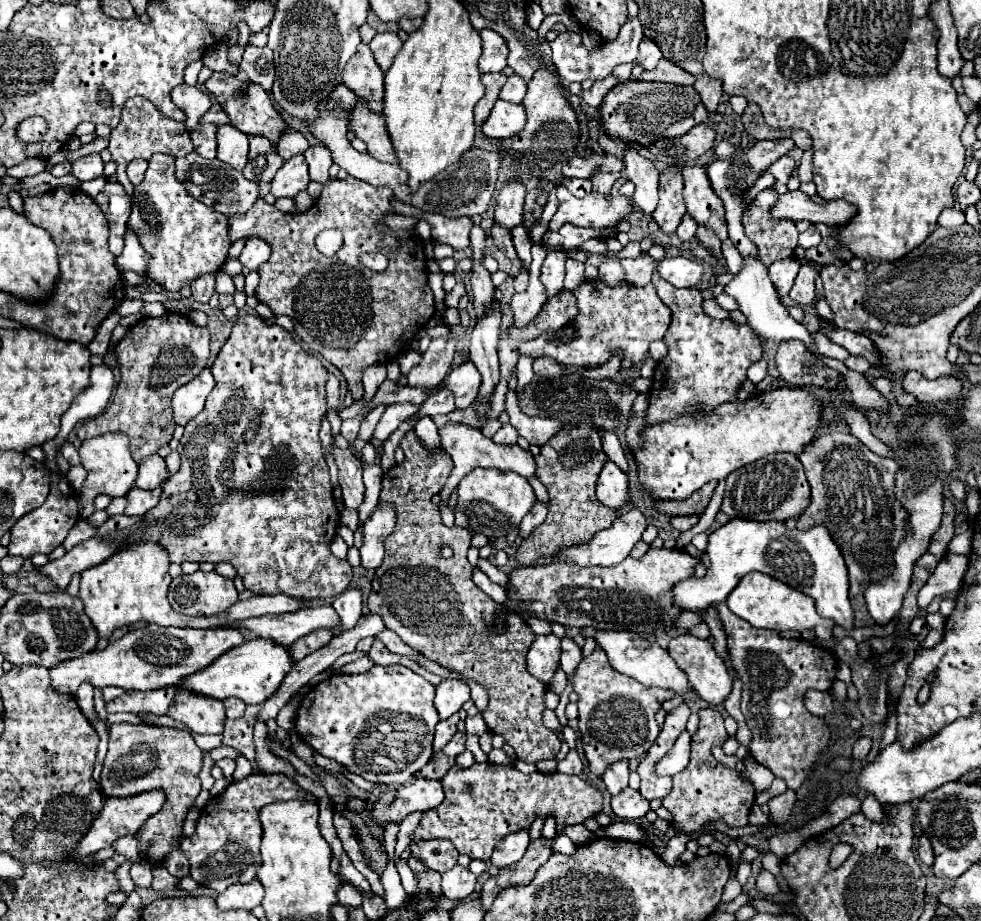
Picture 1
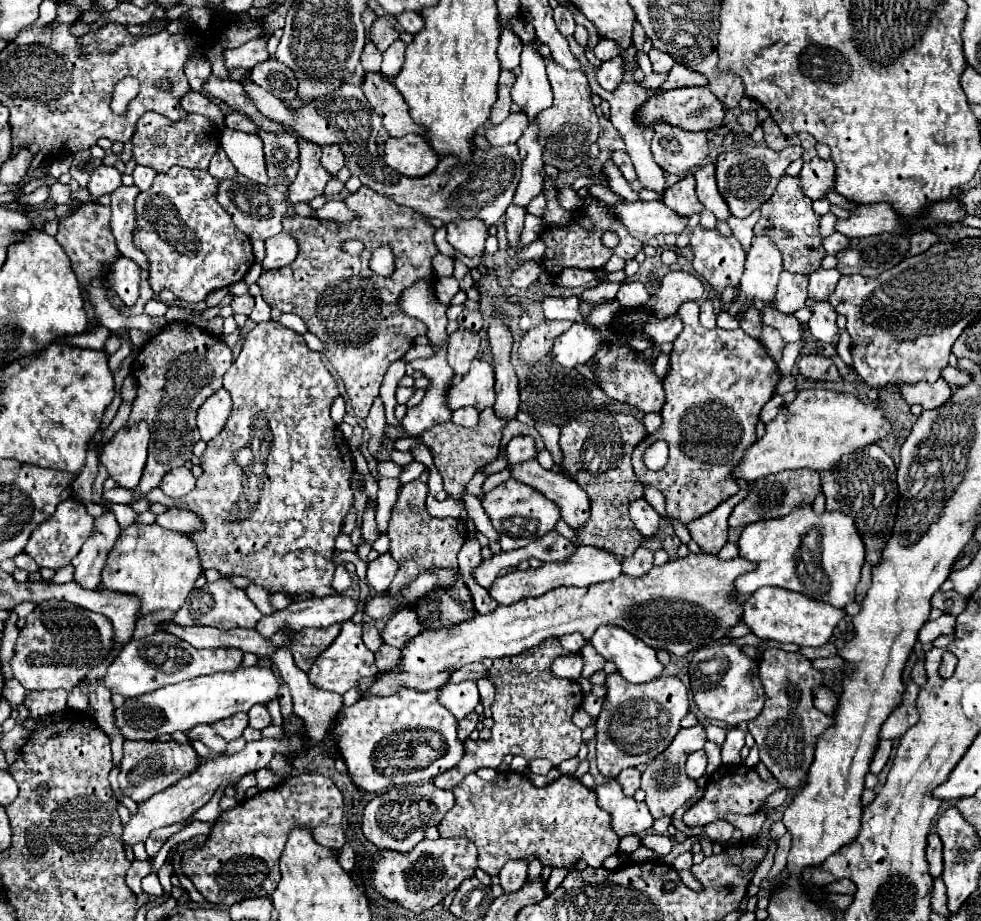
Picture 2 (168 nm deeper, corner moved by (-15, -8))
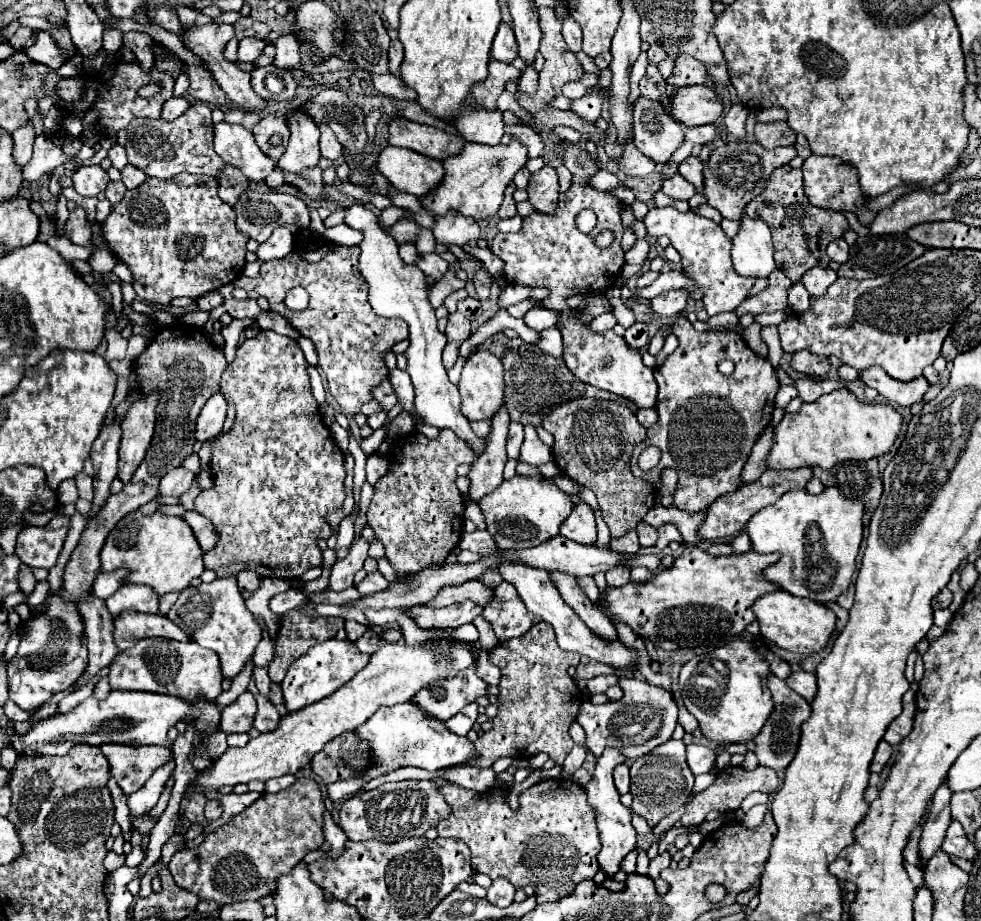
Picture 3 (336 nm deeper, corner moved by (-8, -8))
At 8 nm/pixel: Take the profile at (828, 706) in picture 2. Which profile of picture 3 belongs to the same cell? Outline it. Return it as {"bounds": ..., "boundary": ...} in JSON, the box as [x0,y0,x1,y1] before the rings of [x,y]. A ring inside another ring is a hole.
{"bounds":[786,670,818,702],"boundary":[[[794,670],[788,678],[786,678],[786,684],[798,692],[802,698],[806,698],[808,702],[814,700],[816,692],[818,692],[818,686],[816,686],[816,676],[812,672],[806,672],[806,670]]]}

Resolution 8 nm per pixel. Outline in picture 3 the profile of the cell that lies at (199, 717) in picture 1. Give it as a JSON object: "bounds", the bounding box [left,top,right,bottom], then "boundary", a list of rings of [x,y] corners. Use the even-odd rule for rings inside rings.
{"bounds":[220,692,256,734],"boundary":[[[244,692],[222,710],[222,720],[220,720],[220,730],[230,734],[230,732],[250,732],[252,720],[256,714],[256,700],[250,692]]]}

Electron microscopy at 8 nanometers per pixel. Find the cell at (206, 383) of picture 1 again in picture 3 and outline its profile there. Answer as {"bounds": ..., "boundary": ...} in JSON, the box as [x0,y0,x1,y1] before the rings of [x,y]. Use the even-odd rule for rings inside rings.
{"bounds":[196,392,226,442],"boundary":[[[218,392],[204,404],[204,408],[202,408],[200,416],[198,416],[196,440],[198,442],[206,442],[206,440],[218,436],[222,432],[224,420],[226,420],[226,400]]]}

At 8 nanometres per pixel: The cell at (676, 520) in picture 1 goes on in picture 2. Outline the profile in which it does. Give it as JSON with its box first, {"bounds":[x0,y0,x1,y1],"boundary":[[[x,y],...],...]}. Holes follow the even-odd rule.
{"bounds":[687,482,753,554],"boundary":[[[753,482],[748,483],[746,489],[740,489],[735,495],[731,496],[729,500],[725,500],[723,504],[719,504],[713,512],[691,520],[687,524],[687,528],[691,530],[693,540],[707,552],[707,554],[717,554],[723,544],[727,542],[727,530],[729,530],[729,514],[733,512],[733,508],[747,497],[751,491]]]}

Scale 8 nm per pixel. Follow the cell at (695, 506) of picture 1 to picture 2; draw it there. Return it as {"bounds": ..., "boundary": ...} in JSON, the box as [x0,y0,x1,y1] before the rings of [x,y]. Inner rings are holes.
{"bounds":[633,302,781,524],"boundary":[[[683,302],[679,306],[677,316],[683,320],[683,332],[673,342],[671,352],[671,368],[663,378],[665,388],[665,404],[661,410],[663,424],[655,434],[649,434],[635,446],[633,452],[633,470],[639,482],[651,484],[665,496],[665,518],[679,520],[681,524],[689,524],[695,518],[715,510],[717,504],[733,496],[739,486],[731,478],[731,468],[739,462],[745,448],[757,438],[755,424],[759,422],[761,406],[773,396],[775,384],[781,380],[781,372],[777,364],[769,358],[767,350],[761,346],[759,340],[745,334],[741,328],[737,330],[723,330],[711,328],[707,330],[699,322],[699,304],[697,302]],[[657,440],[665,440],[669,444],[669,460],[667,464],[653,472],[643,462],[643,452]]]}

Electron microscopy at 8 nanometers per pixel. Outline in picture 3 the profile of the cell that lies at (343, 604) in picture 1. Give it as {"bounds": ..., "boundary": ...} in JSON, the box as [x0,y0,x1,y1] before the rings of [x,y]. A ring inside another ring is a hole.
{"bounds":[280,638,370,712],"boundary":[[[332,638],[326,642],[314,644],[312,648],[308,648],[308,652],[304,652],[304,656],[300,656],[300,660],[296,660],[292,664],[292,668],[286,672],[286,676],[280,684],[286,710],[296,712],[308,704],[314,704],[326,696],[330,696],[342,684],[352,680],[352,676],[356,676],[356,672],[360,672],[368,664],[368,660],[370,660],[370,656],[358,652],[354,642],[350,642],[350,640],[334,640]]]}

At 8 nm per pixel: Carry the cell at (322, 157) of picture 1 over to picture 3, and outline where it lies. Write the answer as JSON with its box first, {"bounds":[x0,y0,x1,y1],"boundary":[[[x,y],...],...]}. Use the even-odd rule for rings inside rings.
{"bounds":[320,124,342,160],"boundary":[[[320,124],[320,152],[324,158],[328,160],[338,160],[342,156],[342,148],[340,148],[340,142],[336,140],[334,132],[330,130],[328,124]]]}

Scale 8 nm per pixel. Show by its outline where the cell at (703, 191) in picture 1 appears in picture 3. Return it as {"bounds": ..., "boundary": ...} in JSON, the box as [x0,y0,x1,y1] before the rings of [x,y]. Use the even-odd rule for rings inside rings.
{"bounds":[678,156,704,192],"boundary":[[[692,156],[686,158],[686,160],[680,164],[680,168],[678,168],[678,172],[680,172],[688,182],[692,182],[698,192],[704,190],[704,176],[702,176],[702,170],[704,170],[702,160],[700,160],[700,158],[692,158]]]}

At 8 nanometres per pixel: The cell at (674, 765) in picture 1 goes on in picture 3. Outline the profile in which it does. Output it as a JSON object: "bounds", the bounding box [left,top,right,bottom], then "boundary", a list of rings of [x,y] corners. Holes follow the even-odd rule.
{"bounds":[686,744,716,776],"boundary":[[[690,744],[686,748],[686,756],[688,756],[688,766],[696,776],[710,772],[714,766],[714,760],[716,760],[716,754],[712,748],[698,746],[698,744]]]}

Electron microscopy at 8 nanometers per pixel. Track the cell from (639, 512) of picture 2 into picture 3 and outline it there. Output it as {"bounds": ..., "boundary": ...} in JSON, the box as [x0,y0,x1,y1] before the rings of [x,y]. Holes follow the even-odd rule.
{"bounds":[636,522,658,548],"boundary":[[[640,522],[636,530],[638,530],[638,536],[640,536],[640,546],[648,548],[648,546],[654,546],[656,544],[656,538],[658,538],[658,530],[656,528],[652,528],[650,524]]]}

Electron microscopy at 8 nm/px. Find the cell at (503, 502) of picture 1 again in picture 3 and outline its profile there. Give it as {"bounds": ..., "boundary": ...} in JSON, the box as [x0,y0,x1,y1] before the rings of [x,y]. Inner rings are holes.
{"bounds":[480,476,574,550],"boundary":[[[514,476],[512,480],[504,480],[492,494],[480,500],[480,508],[488,526],[488,532],[496,538],[500,548],[524,550],[538,546],[550,538],[554,538],[562,526],[562,522],[570,516],[574,502],[562,492],[552,478],[528,478]]]}

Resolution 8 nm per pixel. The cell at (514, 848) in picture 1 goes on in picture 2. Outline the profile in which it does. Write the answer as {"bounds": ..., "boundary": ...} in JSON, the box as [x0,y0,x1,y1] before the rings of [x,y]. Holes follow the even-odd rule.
{"bounds":[499,860,529,892],"boundary":[[[509,860],[501,872],[499,872],[499,878],[501,878],[501,886],[505,892],[515,892],[519,890],[525,880],[527,880],[527,866],[529,864],[523,864],[523,860]]]}

